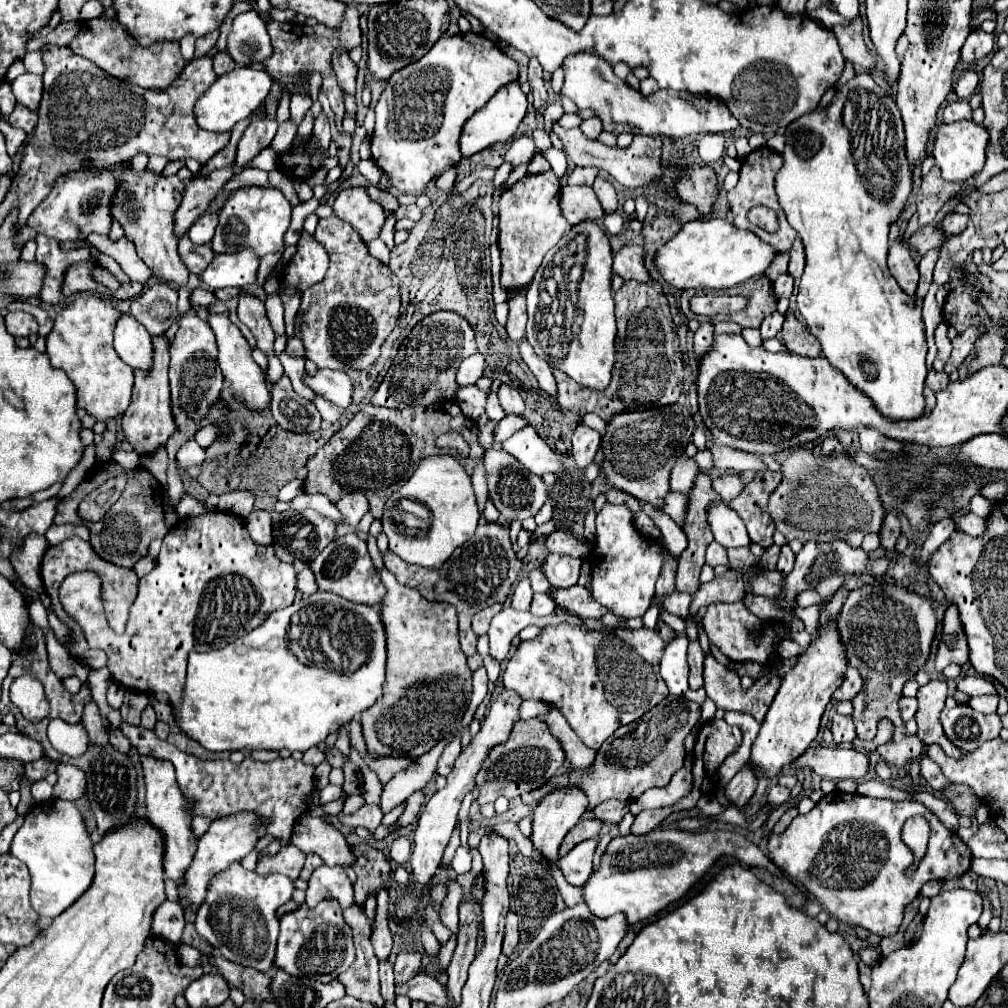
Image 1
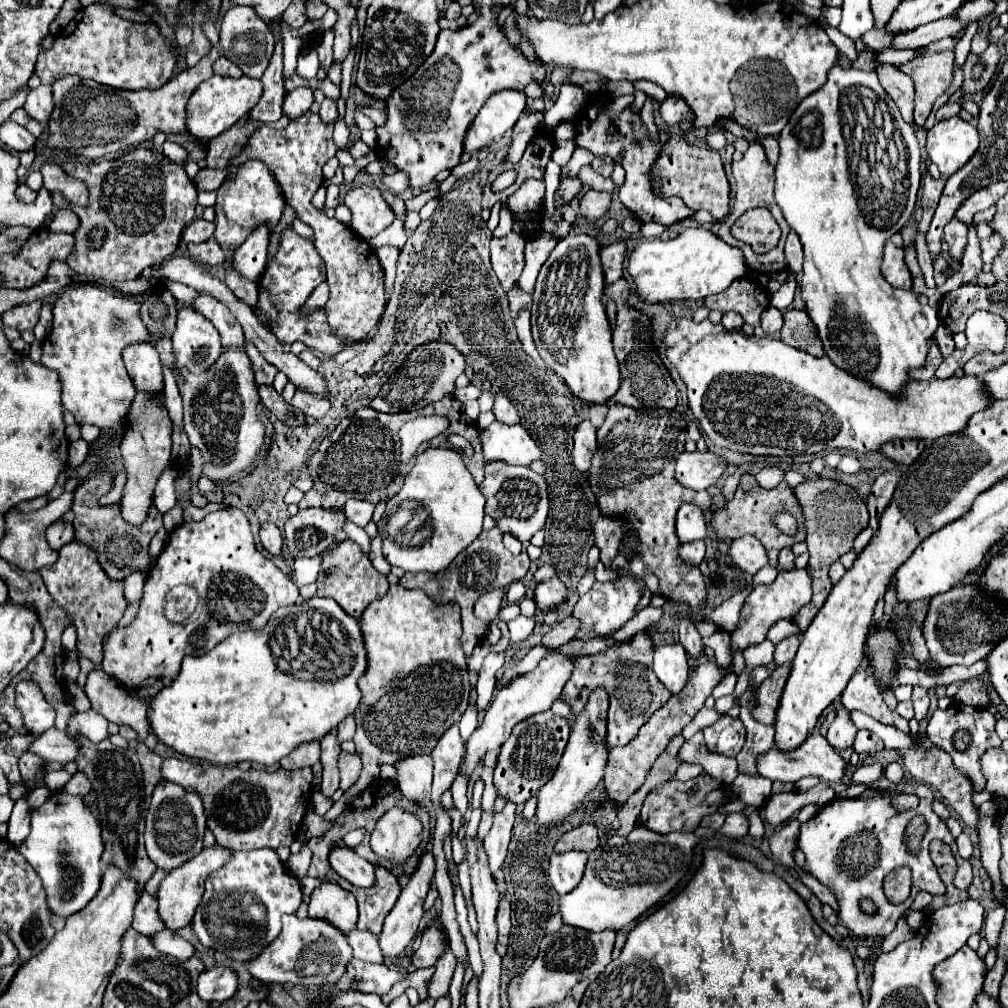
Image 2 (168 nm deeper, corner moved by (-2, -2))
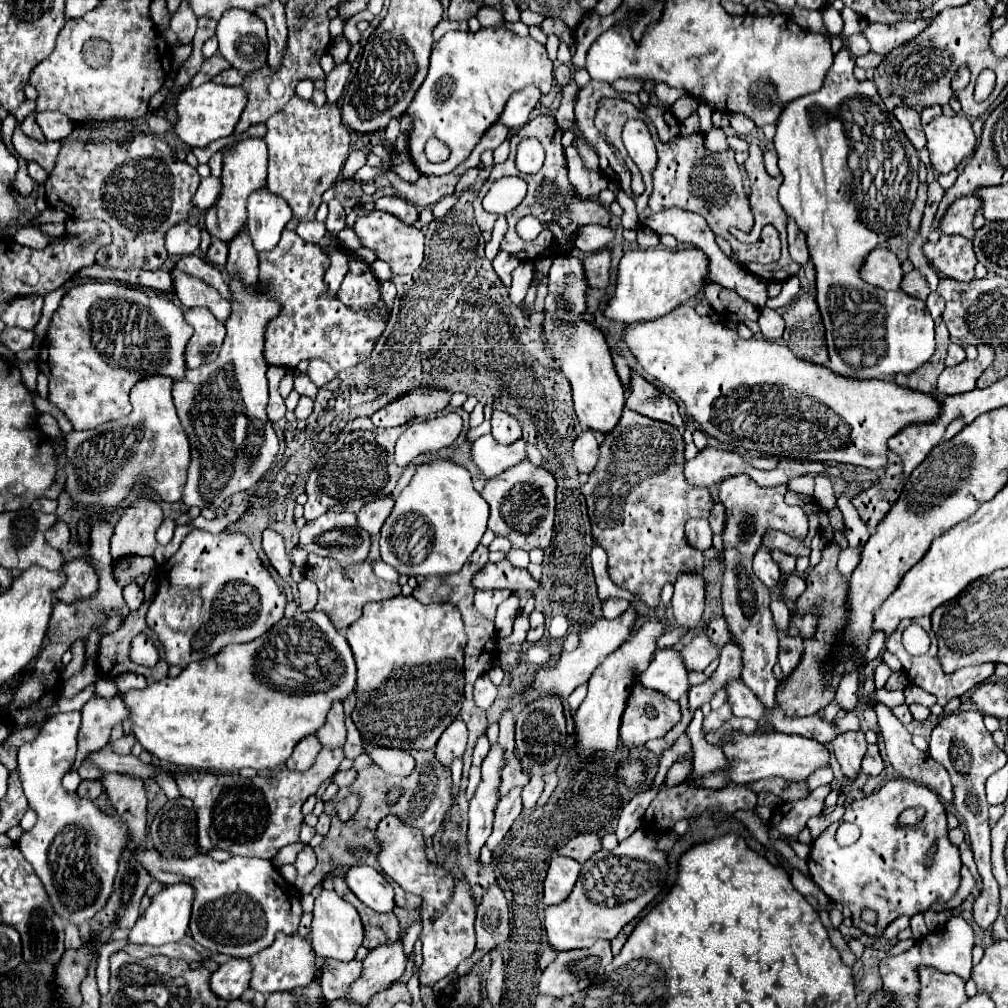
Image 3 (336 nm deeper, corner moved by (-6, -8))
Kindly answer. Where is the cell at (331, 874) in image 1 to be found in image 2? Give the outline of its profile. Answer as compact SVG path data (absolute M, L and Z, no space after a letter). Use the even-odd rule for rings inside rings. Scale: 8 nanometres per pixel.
M324 881L310 895L308 915L326 919L336 925L344 935L348 935L350 929L356 927L358 920L356 897L350 891L342 889L338 883Z

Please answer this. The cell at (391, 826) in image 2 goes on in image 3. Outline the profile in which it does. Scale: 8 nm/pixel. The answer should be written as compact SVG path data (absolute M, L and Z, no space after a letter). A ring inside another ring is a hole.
M386 817L378 827L378 839L382 851L378 863L382 871L392 877L402 889L422 897L420 921L422 931L418 939L422 941L424 963L420 967L420 985L434 987L440 979L448 977L464 959L468 959L476 947L474 935L474 913L476 903L472 897L470 883L466 879L454 879L442 865L432 865L424 857L422 833L414 827L400 823L398 817Z

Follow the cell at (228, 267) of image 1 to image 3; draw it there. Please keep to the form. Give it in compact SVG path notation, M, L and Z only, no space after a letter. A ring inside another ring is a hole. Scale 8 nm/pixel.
M268 187L248 197L248 231L256 251L270 251L278 245L280 233L292 219L292 209L282 197L272 197Z

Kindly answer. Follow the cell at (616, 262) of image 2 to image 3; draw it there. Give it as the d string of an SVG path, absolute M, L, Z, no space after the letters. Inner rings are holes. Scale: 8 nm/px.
M598 251L582 259L588 287L606 289L608 285L608 269L610 269L610 251Z

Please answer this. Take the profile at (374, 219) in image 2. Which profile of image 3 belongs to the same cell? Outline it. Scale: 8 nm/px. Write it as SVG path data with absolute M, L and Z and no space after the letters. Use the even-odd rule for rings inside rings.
M374 211L370 215L360 215L354 233L358 235L362 247L368 247L376 253L378 259L386 261L394 275L408 275L416 271L424 257L424 235L418 225L406 225L398 217L382 211Z

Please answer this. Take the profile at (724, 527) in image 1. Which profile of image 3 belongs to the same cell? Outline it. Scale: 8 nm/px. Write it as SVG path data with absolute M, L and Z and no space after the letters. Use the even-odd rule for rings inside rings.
M760 547L758 553L754 555L754 573L756 573L756 577L758 577L766 587L778 585L778 581L780 581L780 577L782 577L780 567L772 561L770 553L768 553L764 547Z

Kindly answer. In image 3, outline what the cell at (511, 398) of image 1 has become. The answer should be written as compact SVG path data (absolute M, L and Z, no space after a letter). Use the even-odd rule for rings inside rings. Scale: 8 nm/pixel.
M494 411L490 423L492 423L492 437L502 445L510 445L510 443L518 441L522 435L518 421L510 413Z

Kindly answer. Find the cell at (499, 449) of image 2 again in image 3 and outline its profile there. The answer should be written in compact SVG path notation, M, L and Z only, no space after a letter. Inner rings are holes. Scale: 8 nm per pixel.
M482 435L472 443L470 453L472 461L484 473L484 477L492 479L526 457L526 441L518 439L516 443L504 447L492 435Z

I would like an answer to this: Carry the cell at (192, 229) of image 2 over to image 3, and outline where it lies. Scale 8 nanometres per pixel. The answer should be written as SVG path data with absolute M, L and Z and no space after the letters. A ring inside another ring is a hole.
M182 221L166 233L166 251L170 255L190 255L200 247L200 229Z

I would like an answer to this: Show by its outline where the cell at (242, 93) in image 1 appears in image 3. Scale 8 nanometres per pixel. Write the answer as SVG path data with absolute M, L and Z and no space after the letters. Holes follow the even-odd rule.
M212 81L202 83L200 87L184 89L178 95L178 101L174 107L176 121L172 123L172 129L178 135L178 139L184 145L188 145L190 149L204 147L210 141L216 141L216 139L222 139L222 137L228 137L234 133L234 127L244 111L246 101L248 101L248 97L242 87L224 87L224 85L216 85Z

